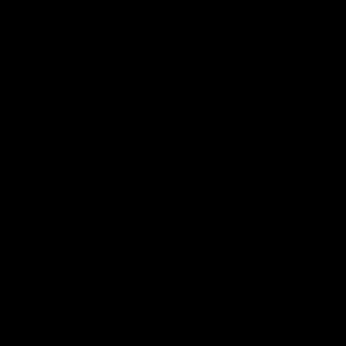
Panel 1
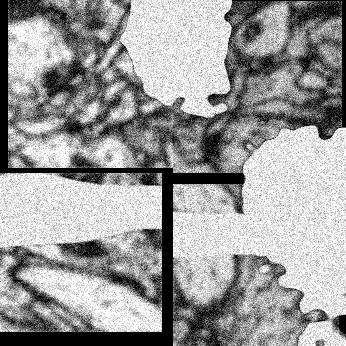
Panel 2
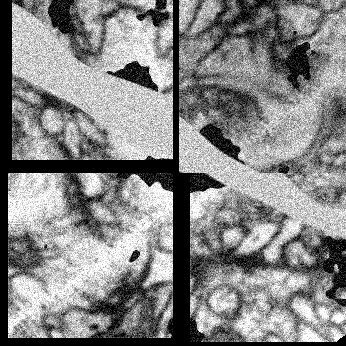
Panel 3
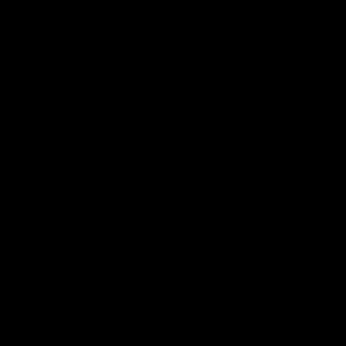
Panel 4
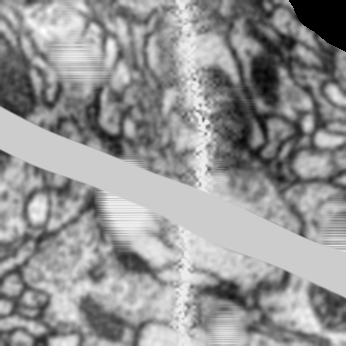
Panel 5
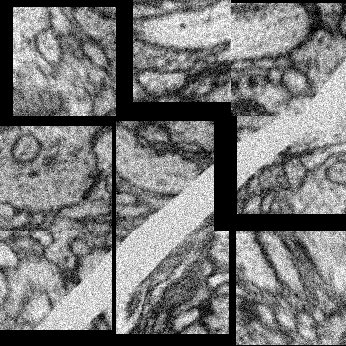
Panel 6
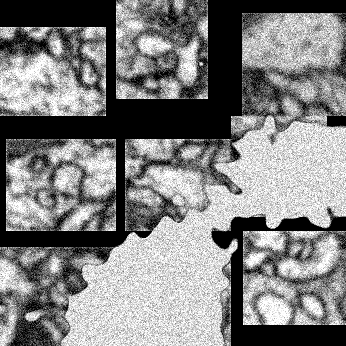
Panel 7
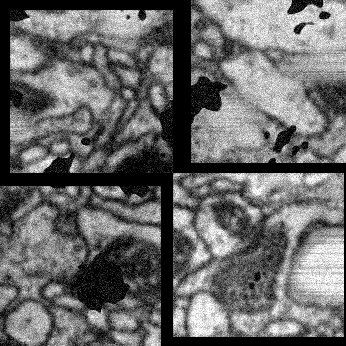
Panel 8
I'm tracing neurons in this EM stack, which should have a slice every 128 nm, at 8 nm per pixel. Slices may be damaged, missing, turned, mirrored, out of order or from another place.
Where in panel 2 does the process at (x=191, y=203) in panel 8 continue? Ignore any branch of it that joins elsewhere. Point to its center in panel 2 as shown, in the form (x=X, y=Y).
(x=126, y=63)

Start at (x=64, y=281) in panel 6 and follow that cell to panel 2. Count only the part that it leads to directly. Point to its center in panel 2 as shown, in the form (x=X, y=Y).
(x=334, y=28)

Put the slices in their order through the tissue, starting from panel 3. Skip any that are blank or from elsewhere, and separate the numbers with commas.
3, 5, 7, 6, 2, 8

